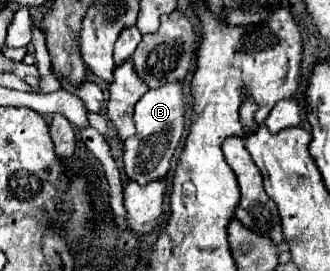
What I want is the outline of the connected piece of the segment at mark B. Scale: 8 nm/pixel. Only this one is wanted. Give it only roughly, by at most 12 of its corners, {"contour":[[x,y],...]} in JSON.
{"contour":[[184,81],[144,93],[124,169],[144,185],[166,175],[190,105]]}

